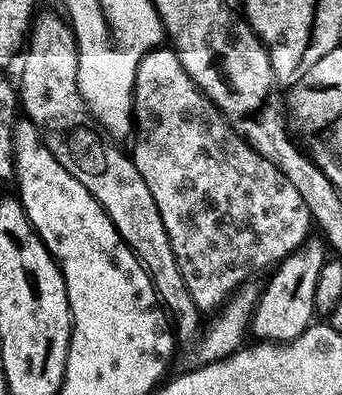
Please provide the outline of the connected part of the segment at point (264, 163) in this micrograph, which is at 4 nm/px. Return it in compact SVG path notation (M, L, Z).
M159 48L147 54L139 70L138 84L143 91L150 90L150 110L155 122L146 147L136 154L137 166L156 200L192 300L199 311L217 311L253 279L253 274L277 267L307 245L306 237L312 229L308 205L274 158L248 139L194 83L173 49Z

